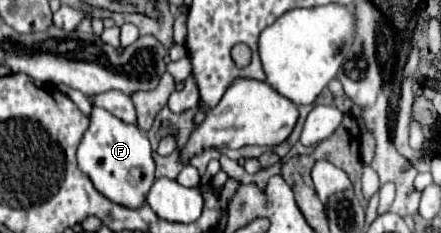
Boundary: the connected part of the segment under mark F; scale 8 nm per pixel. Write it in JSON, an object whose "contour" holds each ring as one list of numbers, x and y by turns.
{"contour":[[98,106,92,108,90,128,78,146,78,166,100,194,126,208,140,208,155,182,156,167,146,132,142,132,138,126,124,124,108,110]]}

